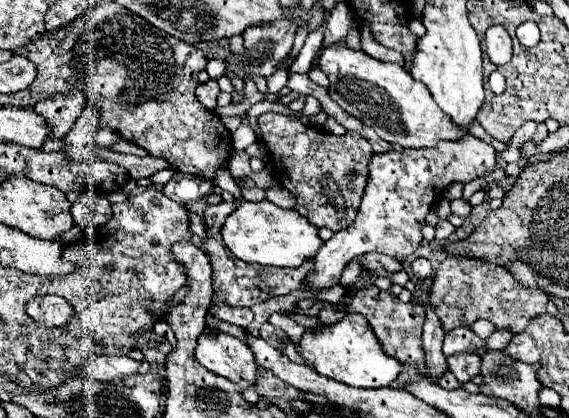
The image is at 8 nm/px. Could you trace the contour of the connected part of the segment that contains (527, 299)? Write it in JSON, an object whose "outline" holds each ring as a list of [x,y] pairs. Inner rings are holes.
{"outline":[[[448,256],[434,274],[430,290],[436,314],[440,316],[446,332],[456,326],[470,326],[478,318],[486,318],[498,330],[510,328],[518,334],[528,326],[530,318],[544,314],[548,304],[548,294],[542,292],[542,288],[526,288],[514,280],[508,268],[470,256]]]}

